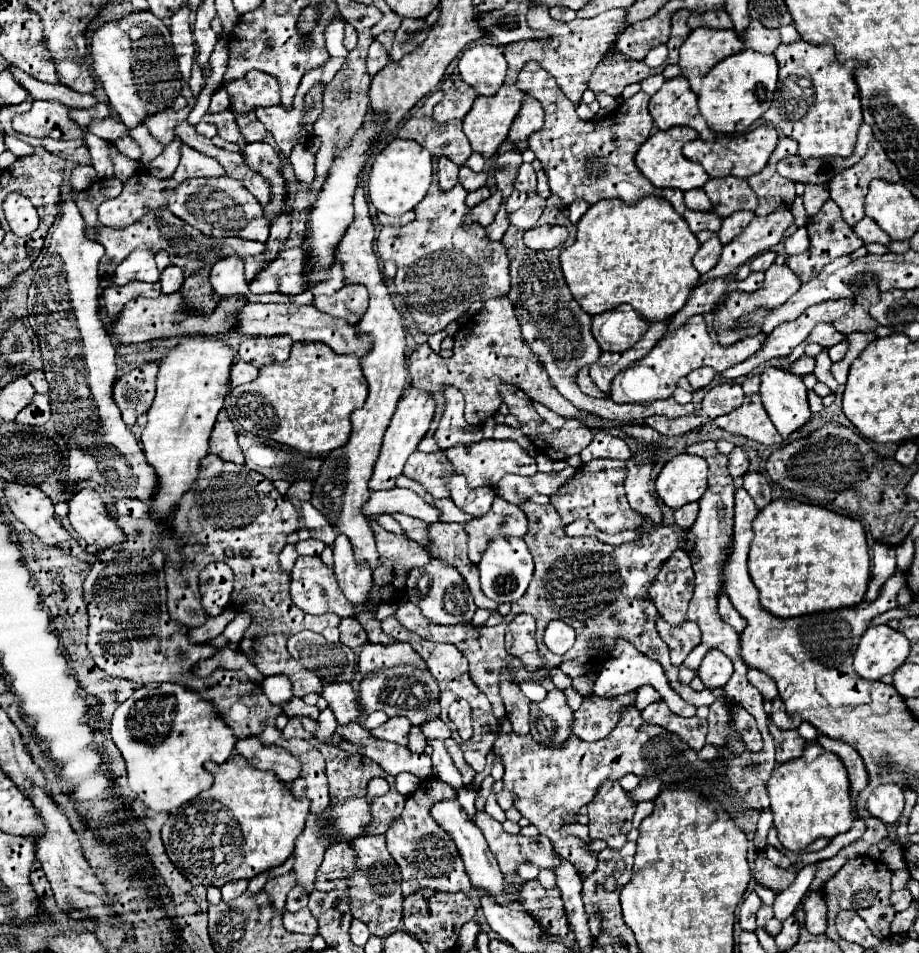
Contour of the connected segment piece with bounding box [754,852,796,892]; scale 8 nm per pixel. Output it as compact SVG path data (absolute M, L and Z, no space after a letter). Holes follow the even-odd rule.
M760 852L758 858L756 858L754 878L756 878L758 884L768 886L768 888L774 890L774 892L780 892L780 890L786 890L786 886L790 886L790 884L794 882L796 872L774 866L774 864L764 856L764 852ZM780 874L782 874L782 876L780 876Z

